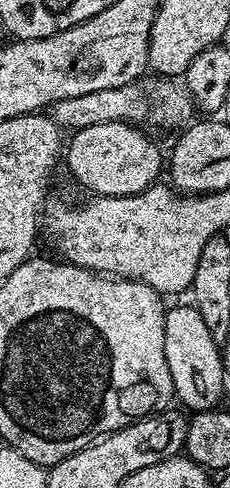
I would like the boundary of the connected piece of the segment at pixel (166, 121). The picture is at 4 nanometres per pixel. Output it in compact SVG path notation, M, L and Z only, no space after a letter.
M150 73L116 89L99 89L97 93L84 93L84 97L68 97L64 101L56 101L50 104L48 114L57 127L70 133L88 129L88 125L138 125L146 119L152 123L160 123L164 127L182 129L195 118L196 108L194 98L186 92L185 82L174 77Z

